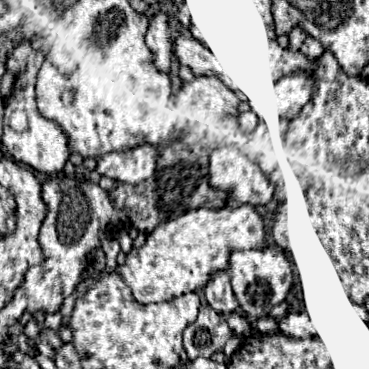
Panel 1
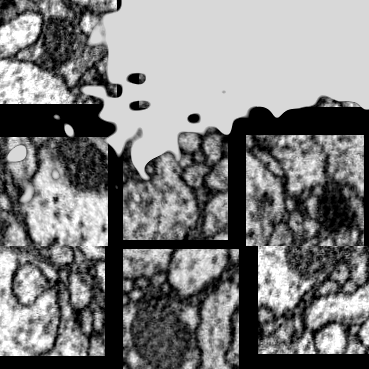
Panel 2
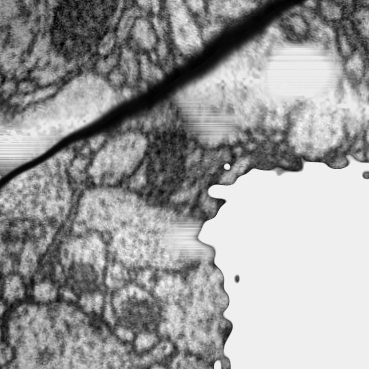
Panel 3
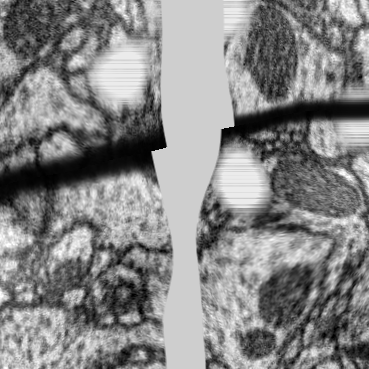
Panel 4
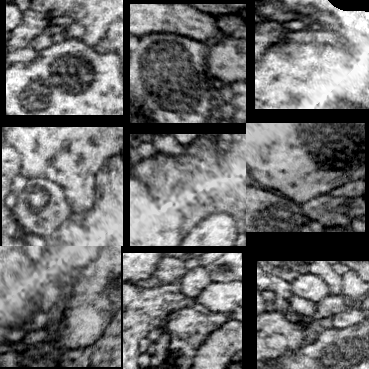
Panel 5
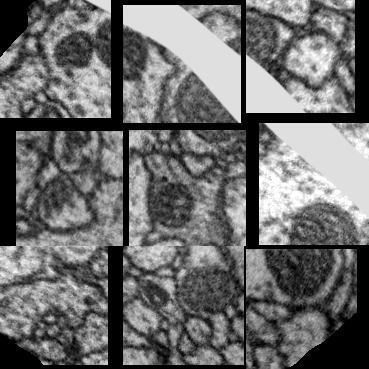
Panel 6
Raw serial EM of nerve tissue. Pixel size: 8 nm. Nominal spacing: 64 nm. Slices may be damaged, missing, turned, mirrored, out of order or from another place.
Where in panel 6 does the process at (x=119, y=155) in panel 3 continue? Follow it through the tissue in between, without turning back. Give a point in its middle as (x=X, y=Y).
(x=150, y=252)

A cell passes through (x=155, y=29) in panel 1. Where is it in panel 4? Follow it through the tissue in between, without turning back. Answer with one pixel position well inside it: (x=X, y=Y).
(x=151, y=8)

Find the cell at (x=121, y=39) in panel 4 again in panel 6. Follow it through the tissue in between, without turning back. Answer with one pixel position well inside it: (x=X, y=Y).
(x=235, y=356)

